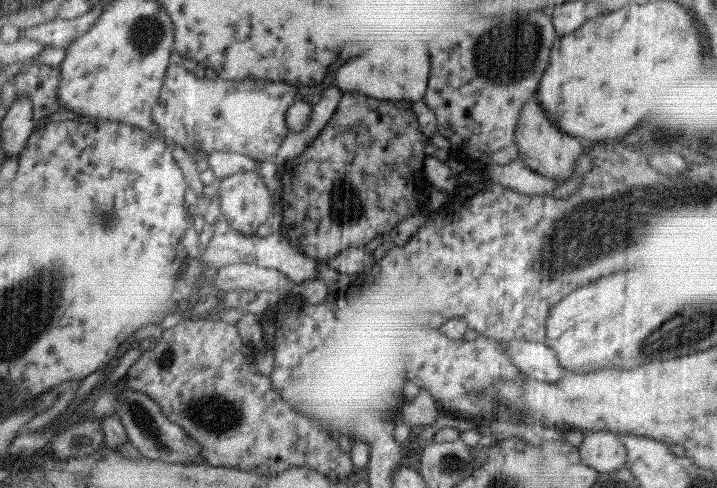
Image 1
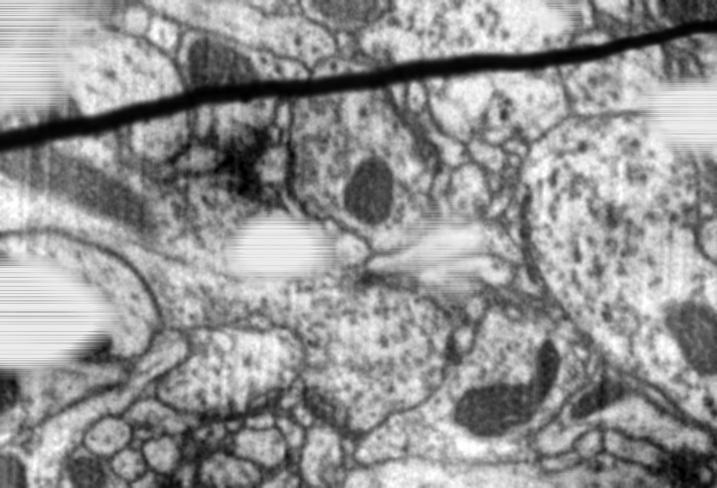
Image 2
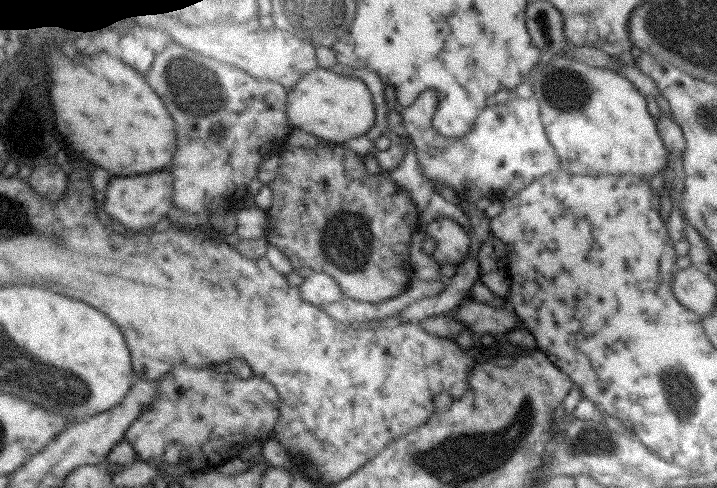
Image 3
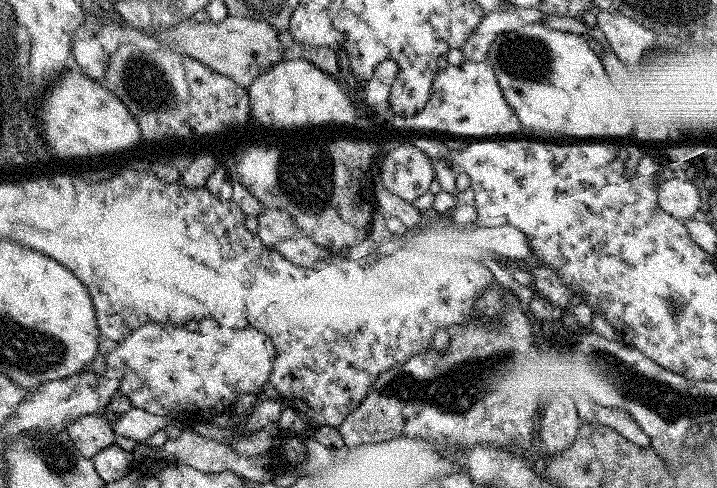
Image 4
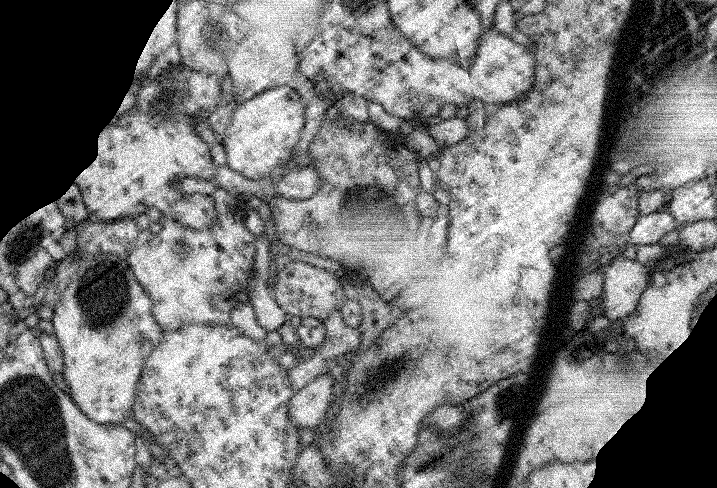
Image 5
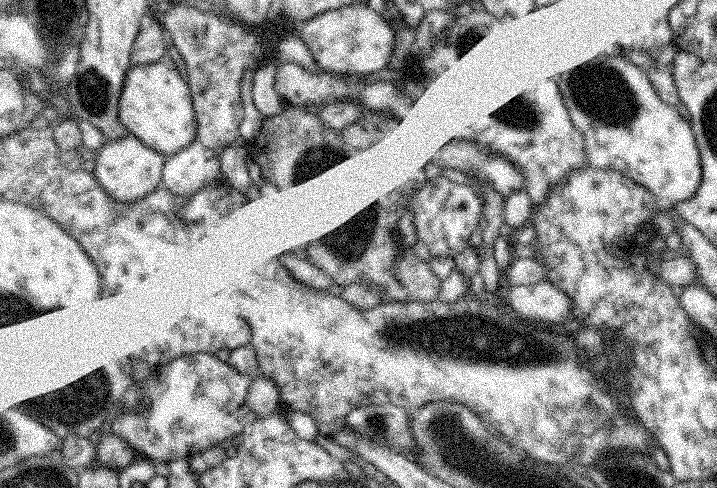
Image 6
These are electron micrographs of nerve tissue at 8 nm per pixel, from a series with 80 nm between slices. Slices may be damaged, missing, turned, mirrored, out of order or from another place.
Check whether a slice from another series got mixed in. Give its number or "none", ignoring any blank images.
none

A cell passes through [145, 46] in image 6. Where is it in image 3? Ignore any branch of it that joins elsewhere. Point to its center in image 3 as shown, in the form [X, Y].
[135, 52]

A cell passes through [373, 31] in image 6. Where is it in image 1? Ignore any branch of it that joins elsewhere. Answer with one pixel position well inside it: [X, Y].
[396, 70]

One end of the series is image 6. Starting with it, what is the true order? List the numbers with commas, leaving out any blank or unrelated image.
6, 5, 4, 3, 2, 1

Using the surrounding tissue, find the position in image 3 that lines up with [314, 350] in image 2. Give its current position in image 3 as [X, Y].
[295, 396]

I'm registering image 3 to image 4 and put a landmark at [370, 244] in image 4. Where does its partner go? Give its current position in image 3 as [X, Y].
[403, 306]

